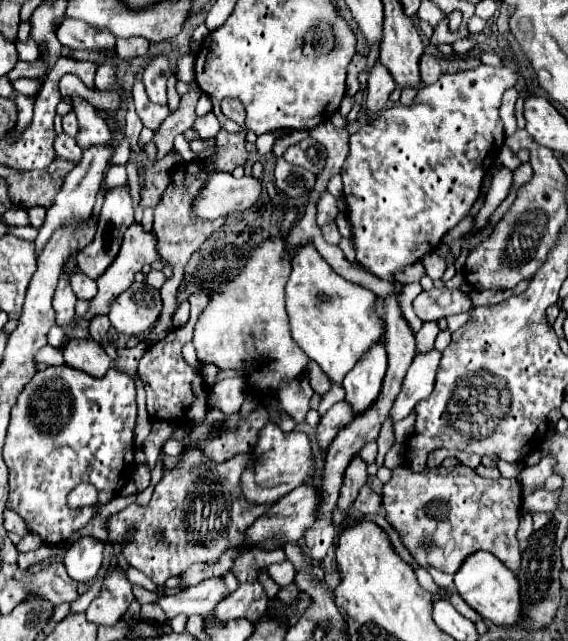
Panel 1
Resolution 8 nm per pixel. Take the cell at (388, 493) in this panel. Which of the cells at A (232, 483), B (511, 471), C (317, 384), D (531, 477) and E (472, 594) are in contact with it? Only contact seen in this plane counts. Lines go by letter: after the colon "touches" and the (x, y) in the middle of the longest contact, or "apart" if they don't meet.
A: apart
B: touches (508, 478)
C: apart
D: touches (521, 487)
E: touches (492, 555)

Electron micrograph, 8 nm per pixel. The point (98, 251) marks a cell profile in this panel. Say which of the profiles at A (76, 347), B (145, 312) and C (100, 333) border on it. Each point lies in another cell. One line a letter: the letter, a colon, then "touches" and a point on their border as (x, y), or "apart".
A: apart
B: apart
C: apart

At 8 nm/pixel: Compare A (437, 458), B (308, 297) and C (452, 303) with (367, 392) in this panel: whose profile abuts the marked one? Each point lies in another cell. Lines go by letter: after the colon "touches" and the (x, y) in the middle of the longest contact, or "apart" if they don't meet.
A: apart
B: touches (359, 360)
C: apart

